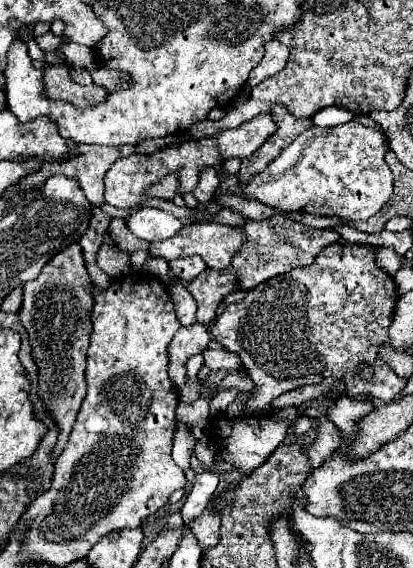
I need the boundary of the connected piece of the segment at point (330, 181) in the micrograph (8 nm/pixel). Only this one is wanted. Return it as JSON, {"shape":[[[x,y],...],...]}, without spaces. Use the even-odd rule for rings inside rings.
{"shape":[[[354,119],[332,129],[312,125],[246,185],[240,183],[238,175],[228,173],[226,179],[220,173],[220,185],[212,199],[204,205],[196,205],[196,209],[202,209],[200,223],[204,223],[206,217],[214,217],[222,209],[218,205],[218,195],[224,193],[260,201],[282,211],[302,211],[326,217],[336,215],[350,221],[368,219],[380,211],[392,195],[392,173],[384,161],[384,143],[386,135],[382,131],[370,129]]]}

